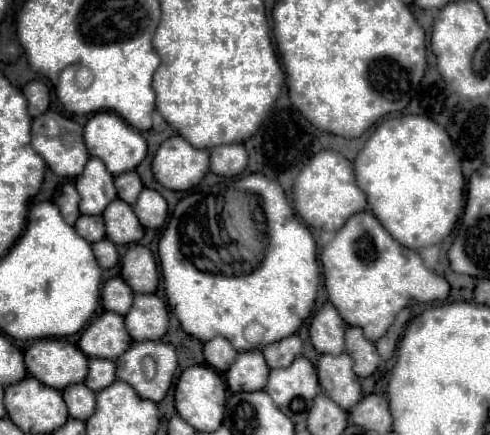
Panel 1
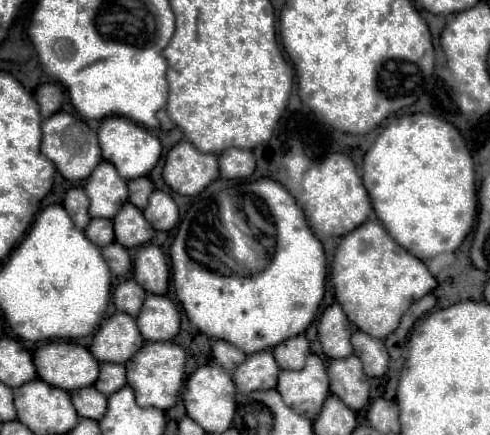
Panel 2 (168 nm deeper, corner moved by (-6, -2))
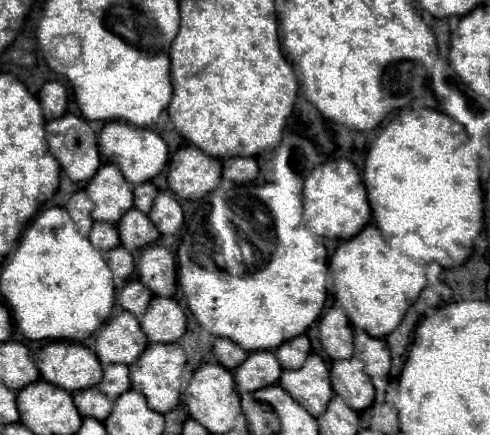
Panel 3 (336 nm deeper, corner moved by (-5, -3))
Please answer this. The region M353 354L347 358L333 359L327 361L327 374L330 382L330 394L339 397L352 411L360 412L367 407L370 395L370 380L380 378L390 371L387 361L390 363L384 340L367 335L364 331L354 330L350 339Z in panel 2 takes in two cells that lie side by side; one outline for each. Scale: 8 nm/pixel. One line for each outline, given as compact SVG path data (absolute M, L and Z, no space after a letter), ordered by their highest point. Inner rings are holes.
M354 330L350 339L353 354L358 355L362 361L363 370L368 378L380 378L390 371L387 361L390 363L384 340L367 335L364 331Z
M358 355L327 361L330 394L339 397L352 411L360 412L367 407L370 395L370 378L363 370Z

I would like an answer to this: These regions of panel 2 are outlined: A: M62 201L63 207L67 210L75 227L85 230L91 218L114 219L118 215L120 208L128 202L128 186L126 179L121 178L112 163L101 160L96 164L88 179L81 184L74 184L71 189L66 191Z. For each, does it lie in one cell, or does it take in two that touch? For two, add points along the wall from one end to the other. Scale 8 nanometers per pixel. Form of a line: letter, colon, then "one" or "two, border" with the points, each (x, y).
A: two, border (82, 184), (89, 202), (87, 211), (91, 217)

